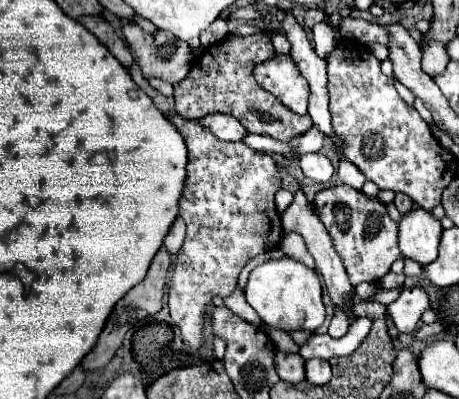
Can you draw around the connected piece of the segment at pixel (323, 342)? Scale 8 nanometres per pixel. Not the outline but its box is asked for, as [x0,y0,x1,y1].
[300,319,372,359]

